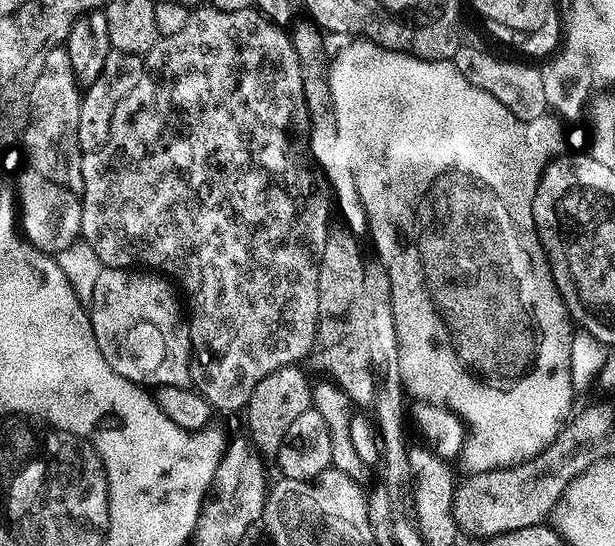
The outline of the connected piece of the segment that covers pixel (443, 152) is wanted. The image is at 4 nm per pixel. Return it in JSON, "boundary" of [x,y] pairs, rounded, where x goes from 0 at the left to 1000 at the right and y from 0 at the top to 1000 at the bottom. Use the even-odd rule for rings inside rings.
{"boundary":[[[567,73],[543,106],[540,101],[532,121],[532,143],[541,159],[538,183],[545,222],[551,225],[551,245],[572,273],[577,344],[597,396],[597,429],[607,434],[607,451],[626,485],[623,502],[633,515],[634,557],[650,641],[652,698],[663,720],[673,722],[673,731],[724,744],[761,777],[753,841],[767,866],[833,857],[842,846],[852,846],[855,839],[886,824],[904,806],[915,775],[927,764],[925,749],[935,727],[928,692],[928,630],[935,597],[909,542],[870,418],[867,368],[880,332],[872,328],[863,284],[857,278],[857,249],[852,242],[834,240],[828,209],[821,209],[821,194],[811,190],[805,176],[776,165],[772,154],[751,145],[735,119],[696,114],[691,106],[676,106],[673,99],[659,99],[654,92],[631,92],[615,77]]]}

